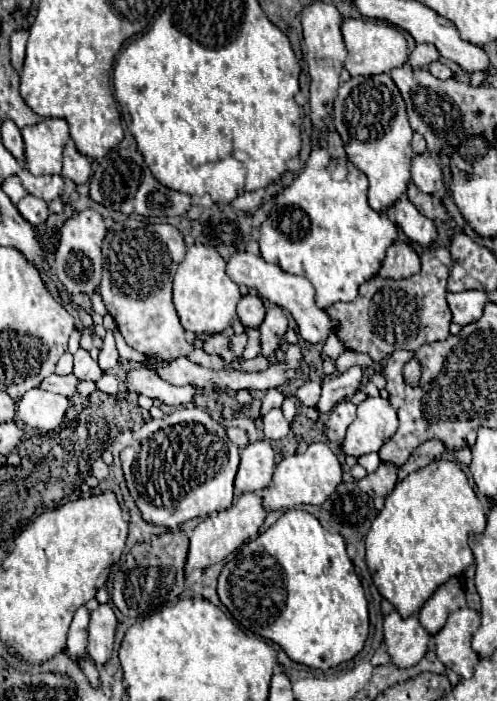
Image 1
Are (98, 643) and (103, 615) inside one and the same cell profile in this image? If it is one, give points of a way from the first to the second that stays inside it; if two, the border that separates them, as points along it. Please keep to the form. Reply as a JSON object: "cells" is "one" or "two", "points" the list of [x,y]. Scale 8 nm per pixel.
{"cells":"one","points":[[96,629]]}

